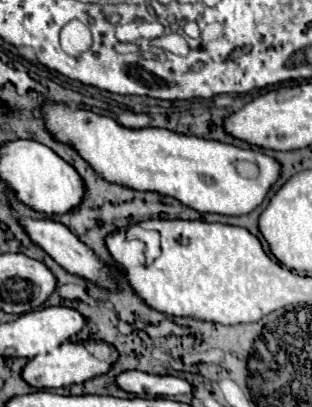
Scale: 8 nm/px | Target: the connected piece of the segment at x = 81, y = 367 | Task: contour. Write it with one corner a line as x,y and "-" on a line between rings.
102,340
68,342
68,344
62,344
56,352
32,358
26,364
26,368
22,370
22,378
38,390
62,388
62,386
70,386
70,384
84,384
100,374
106,374
114,366
116,360
118,360
118,350
108,342
102,342

